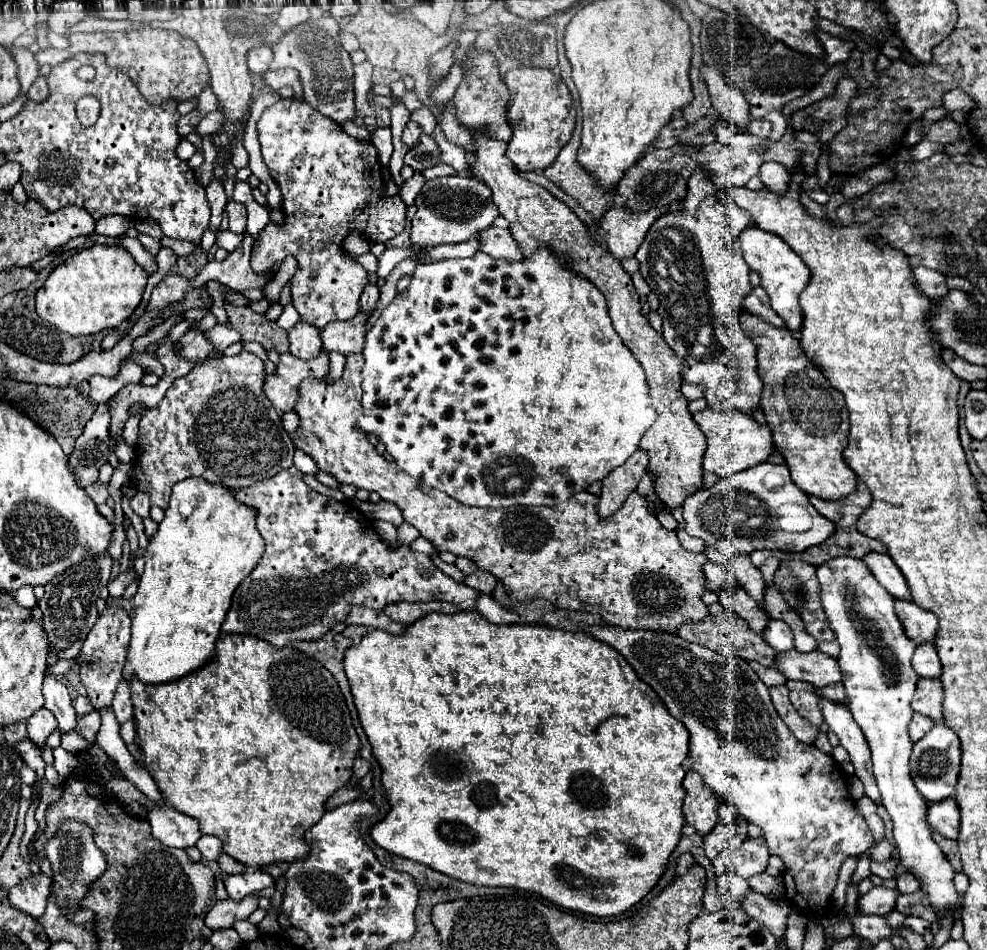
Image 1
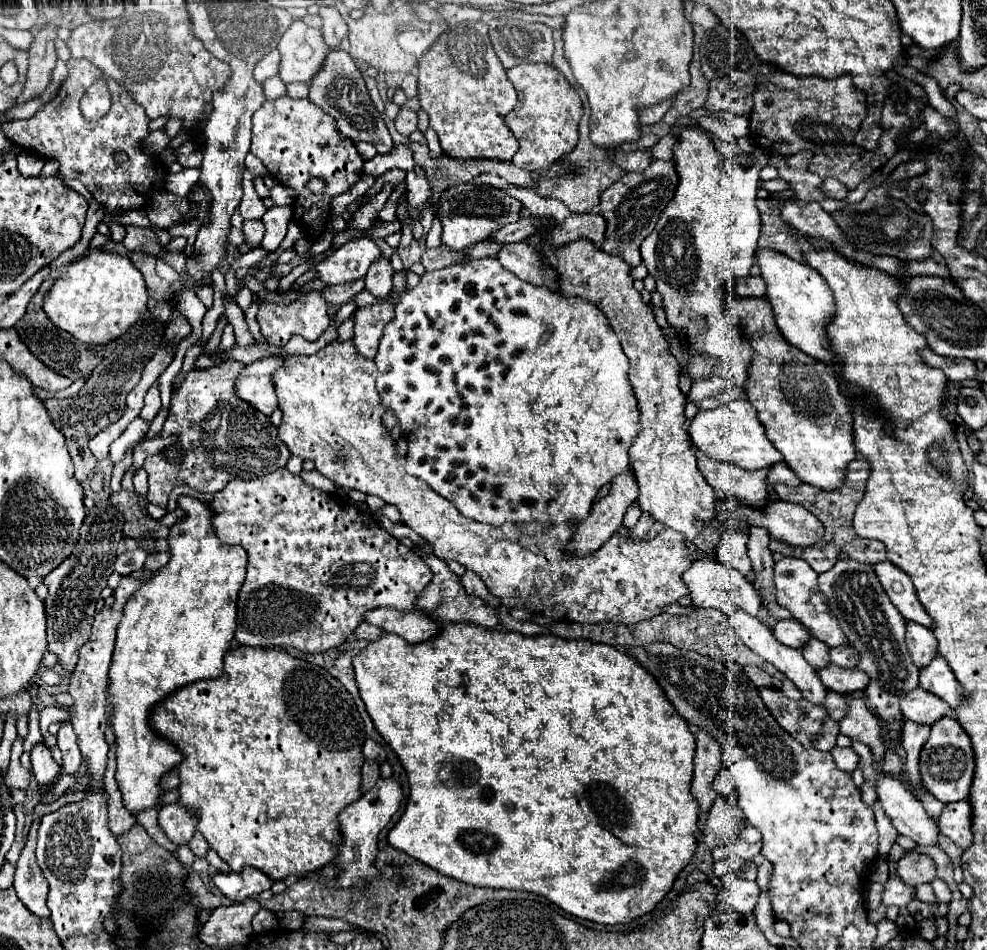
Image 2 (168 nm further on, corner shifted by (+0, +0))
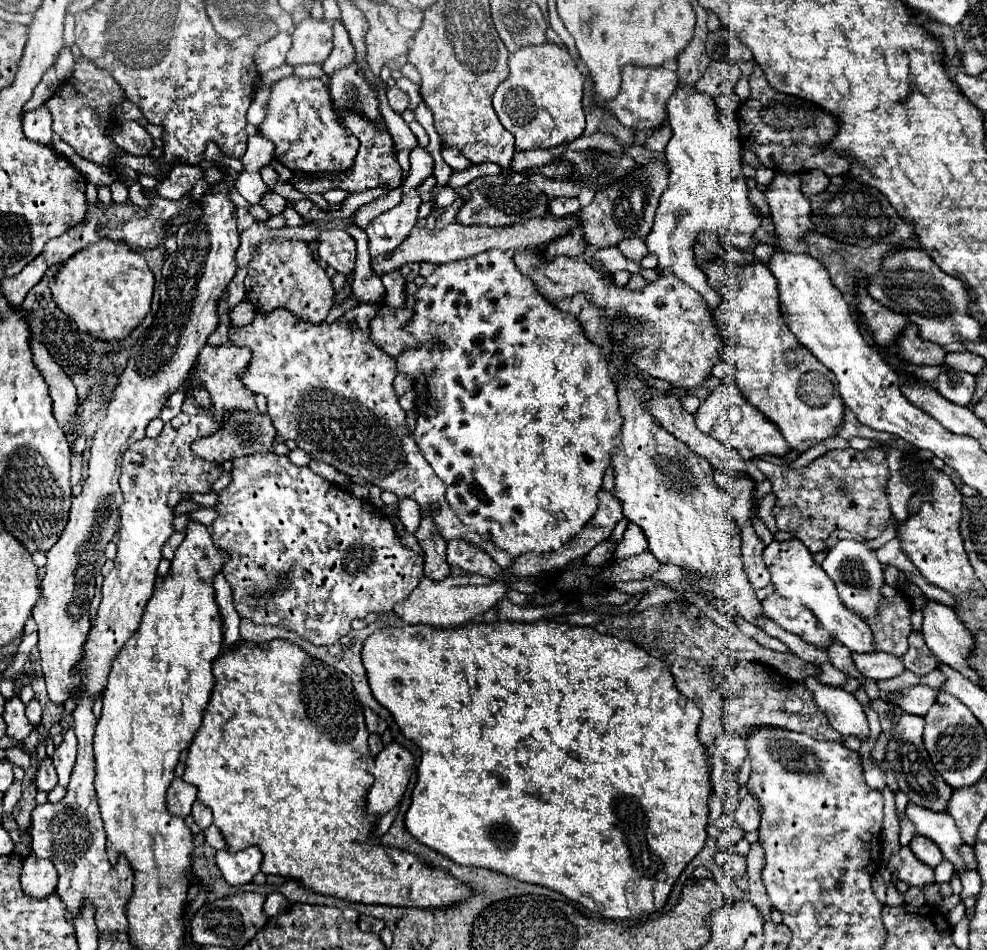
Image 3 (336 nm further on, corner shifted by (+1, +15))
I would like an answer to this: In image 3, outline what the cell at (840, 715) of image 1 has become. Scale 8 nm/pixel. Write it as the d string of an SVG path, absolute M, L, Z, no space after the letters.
M913 802L907 804L907 816L917 826L917 832L921 836L931 838L941 848L943 856L955 866L957 874L967 872L965 862L959 858L959 848L965 844L961 838L959 828L955 826L955 820L947 812L929 812L927 808L921 808Z

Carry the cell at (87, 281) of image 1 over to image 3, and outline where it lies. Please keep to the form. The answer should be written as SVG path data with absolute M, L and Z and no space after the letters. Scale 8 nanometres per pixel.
M101 240L73 254L69 260L65 260L65 264L59 268L59 274L55 276L55 284L51 284L51 292L55 304L77 324L77 328L93 334L99 340L113 342L113 340L125 340L141 324L141 320L151 308L153 286L155 286L155 276L141 254L133 252L127 244Z

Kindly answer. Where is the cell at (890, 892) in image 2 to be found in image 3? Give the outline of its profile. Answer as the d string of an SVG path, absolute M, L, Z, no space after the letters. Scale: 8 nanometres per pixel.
M901 848L887 864L889 872L897 872L899 880L909 886L925 886L935 882L935 870L923 864L909 848Z

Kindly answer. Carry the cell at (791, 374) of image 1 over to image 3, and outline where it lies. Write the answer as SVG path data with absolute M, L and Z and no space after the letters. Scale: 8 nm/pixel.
M719 258L701 264L707 276L707 284L719 292L721 304L713 310L713 322L723 336L723 360L735 366L737 386L743 396L759 408L777 428L793 450L805 452L807 448L819 444L821 440L837 434L843 422L843 400L837 392L837 382L831 370L827 370L807 348L803 348L797 338L787 328L783 314L779 310L779 288L777 280L763 262L749 264L725 264Z

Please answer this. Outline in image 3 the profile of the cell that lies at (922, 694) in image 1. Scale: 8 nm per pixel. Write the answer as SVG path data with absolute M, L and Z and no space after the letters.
M913 686L913 688L901 690L897 694L889 694L887 698L889 698L889 702L897 704L907 714L925 716L937 698L937 692L929 686Z

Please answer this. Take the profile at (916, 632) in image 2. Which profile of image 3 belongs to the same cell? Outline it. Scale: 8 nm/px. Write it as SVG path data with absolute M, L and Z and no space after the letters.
M911 632L909 636L909 650L903 656L903 664L907 670L911 670L917 676L929 674L937 668L937 660L931 656L929 648L925 648L921 632Z

